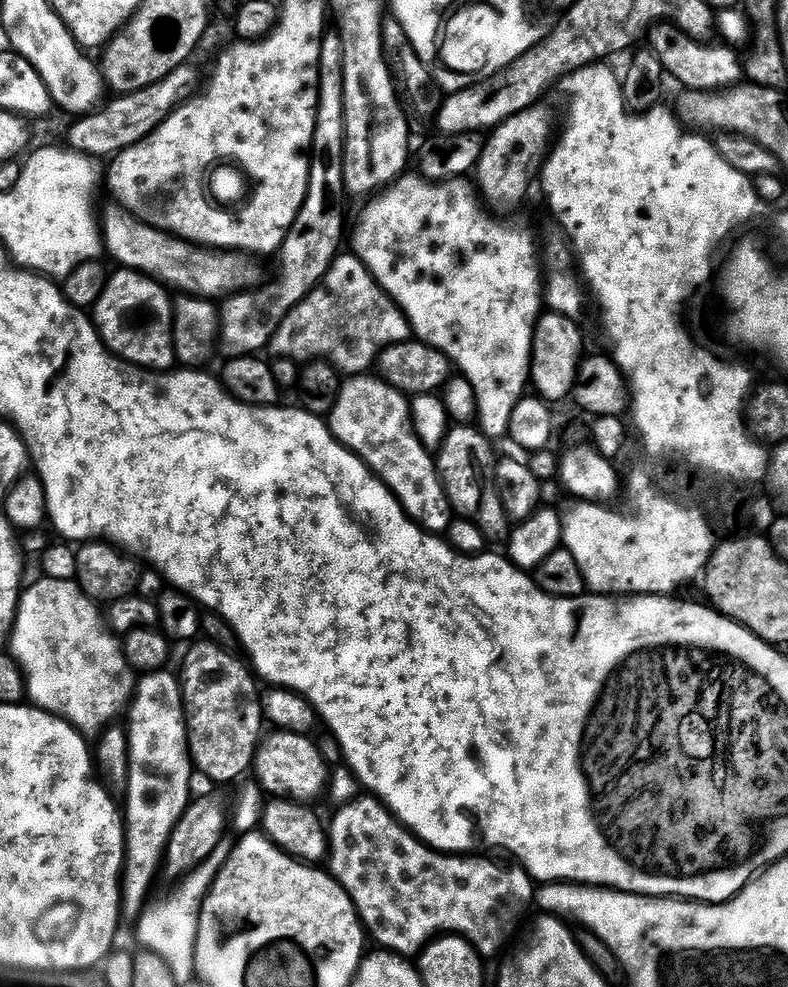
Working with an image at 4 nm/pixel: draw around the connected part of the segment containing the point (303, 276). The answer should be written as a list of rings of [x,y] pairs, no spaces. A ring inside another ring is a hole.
[[[328,86],[321,87],[320,90],[320,105],[318,106],[318,122],[316,123],[316,138],[312,143],[312,170],[310,172],[310,178],[308,179],[308,193],[306,198],[302,202],[302,210],[298,210],[298,218],[292,223],[292,229],[288,231],[288,236],[284,240],[284,245],[278,250],[278,257],[280,256],[280,273],[277,274],[276,280],[269,282],[265,288],[256,288],[253,292],[249,290],[241,290],[233,295],[229,295],[227,299],[223,301],[223,306],[219,309],[219,337],[218,337],[218,348],[219,351],[225,352],[225,357],[228,360],[234,358],[242,358],[243,356],[254,356],[264,351],[271,345],[274,334],[278,330],[278,326],[285,318],[298,307],[299,304],[304,303],[305,298],[309,296],[313,290],[320,287],[324,275],[330,270],[330,266],[336,261],[336,257],[341,255],[342,248],[340,243],[344,240],[344,196],[346,197],[346,189],[344,186],[344,90],[343,87],[336,86],[336,88],[328,88]]]

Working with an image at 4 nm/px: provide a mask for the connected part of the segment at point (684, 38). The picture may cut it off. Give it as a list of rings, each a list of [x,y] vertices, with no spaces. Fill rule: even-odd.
[[[660,22],[651,29],[651,51],[658,54],[665,73],[672,76],[685,89],[727,90],[742,80],[742,60],[731,47],[720,42],[705,42],[681,32],[672,22]],[[718,43],[718,44],[716,44]]]

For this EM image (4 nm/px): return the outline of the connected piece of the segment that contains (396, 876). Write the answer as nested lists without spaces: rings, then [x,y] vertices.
[[[357,798],[341,807],[327,829],[327,871],[346,890],[356,913],[381,949],[405,958],[417,955],[433,938],[441,934],[464,937],[481,957],[496,958],[520,924],[524,904],[516,893],[512,876],[492,860],[479,860],[476,854],[445,854],[429,848],[413,836],[379,800]]]

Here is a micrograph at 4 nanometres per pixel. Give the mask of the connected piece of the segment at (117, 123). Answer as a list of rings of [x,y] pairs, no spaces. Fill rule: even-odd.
[[[190,64],[180,65],[164,80],[151,84],[150,87],[143,88],[140,91],[115,97],[116,100],[102,112],[96,110],[77,119],[80,121],[69,127],[69,130],[74,134],[74,142],[70,145],[70,148],[93,158],[101,158],[100,156],[112,158],[130,145],[144,140],[167,118],[172,109],[181,103],[184,96],[184,93],[181,93],[195,82],[196,72],[192,67],[193,65]],[[162,90],[166,90],[166,97],[160,93]]]

